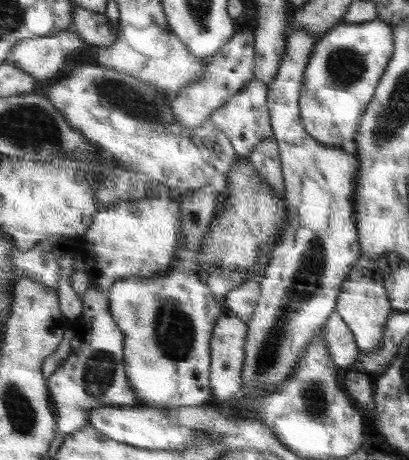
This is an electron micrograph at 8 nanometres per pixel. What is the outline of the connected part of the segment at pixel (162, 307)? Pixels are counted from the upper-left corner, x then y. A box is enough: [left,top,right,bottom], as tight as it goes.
[109,185,221,410]

